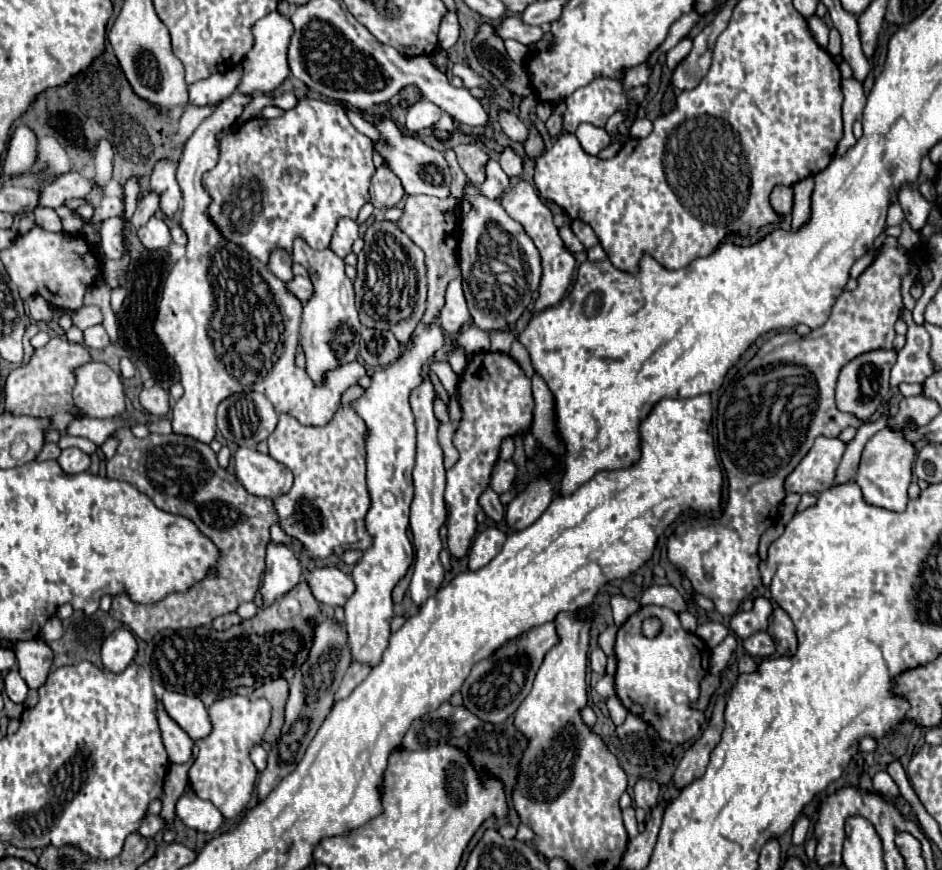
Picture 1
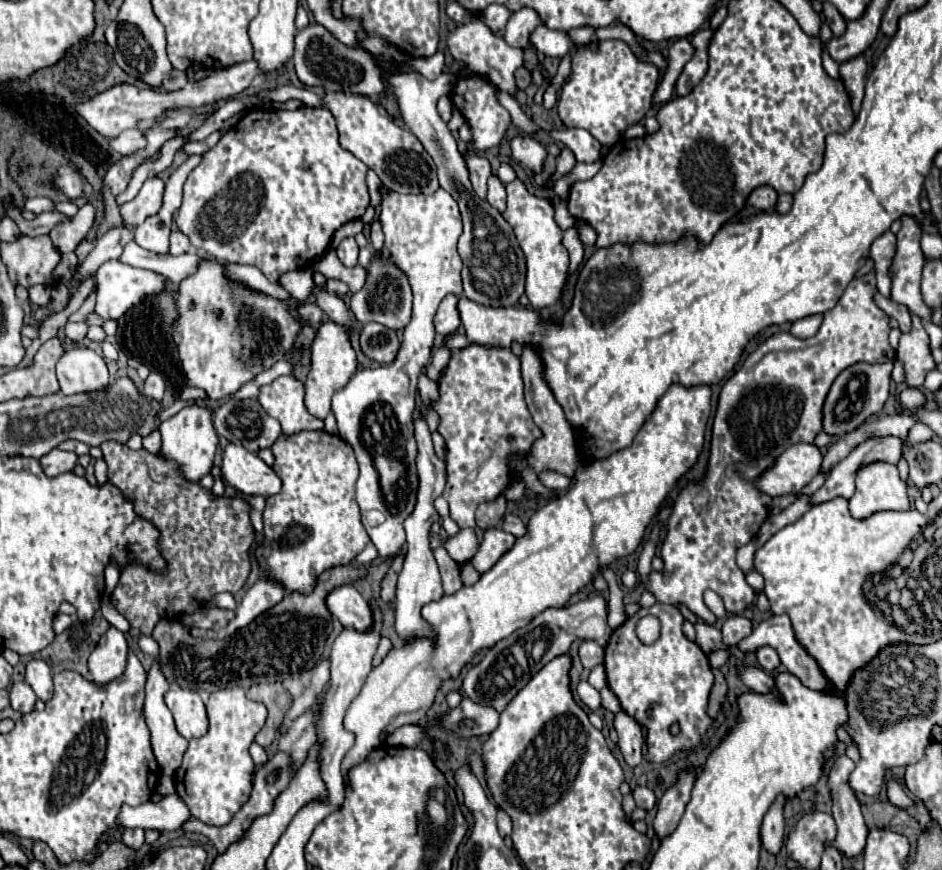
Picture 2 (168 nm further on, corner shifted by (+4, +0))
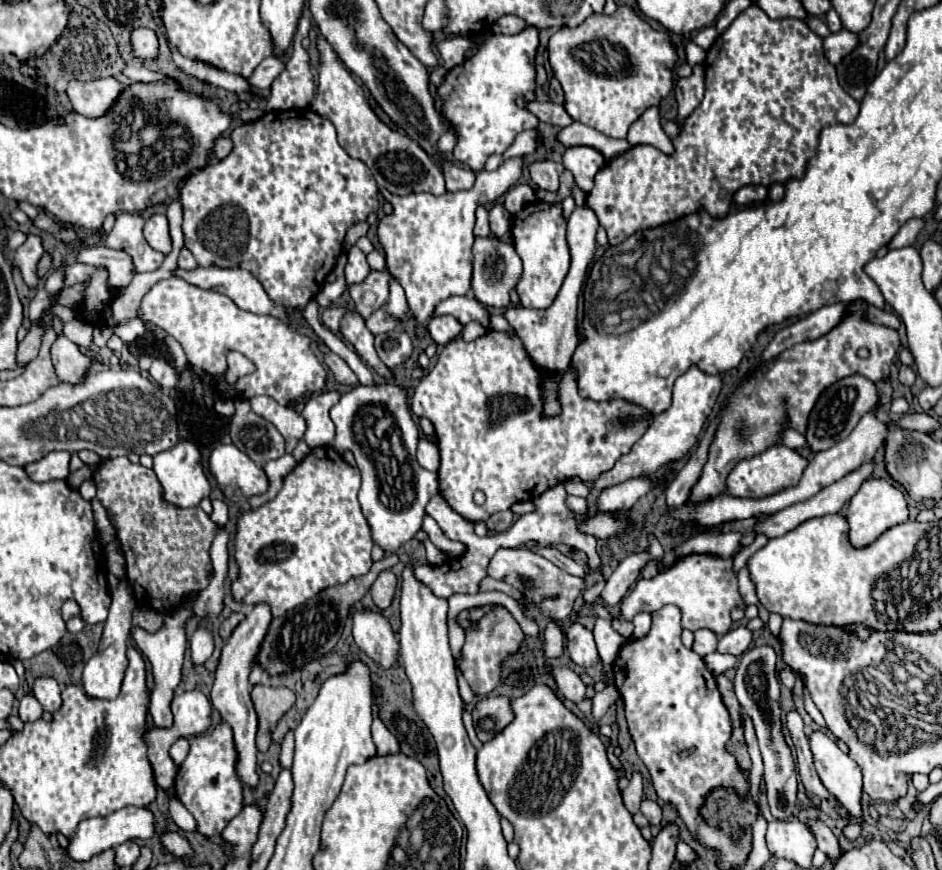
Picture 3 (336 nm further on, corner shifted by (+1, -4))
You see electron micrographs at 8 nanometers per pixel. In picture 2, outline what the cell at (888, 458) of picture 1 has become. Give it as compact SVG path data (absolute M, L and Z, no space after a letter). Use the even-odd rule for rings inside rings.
M868 463L856 475L856 493L850 497L850 513L864 519L876 511L906 511L910 501L906 483L892 463Z

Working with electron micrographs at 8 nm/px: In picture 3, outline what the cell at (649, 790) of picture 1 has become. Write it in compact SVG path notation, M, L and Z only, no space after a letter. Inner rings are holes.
M645 799L645 801L641 803L641 813L647 817L649 825L659 825L659 823L661 823L661 807L659 807L655 801Z

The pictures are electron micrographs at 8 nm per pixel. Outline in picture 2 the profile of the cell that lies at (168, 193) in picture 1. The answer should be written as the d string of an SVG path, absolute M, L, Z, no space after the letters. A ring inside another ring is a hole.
M150 177L144 181L140 193L122 205L122 217L124 223L130 227L140 225L148 215L156 215L162 207L162 197L164 197L164 181L160 177Z

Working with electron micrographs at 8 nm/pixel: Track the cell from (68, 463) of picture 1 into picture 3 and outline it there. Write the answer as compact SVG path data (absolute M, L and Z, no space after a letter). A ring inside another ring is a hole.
M53 451L45 455L41 461L29 463L25 467L27 477L35 483L45 483L51 479L67 479L69 475L69 453L65 451Z

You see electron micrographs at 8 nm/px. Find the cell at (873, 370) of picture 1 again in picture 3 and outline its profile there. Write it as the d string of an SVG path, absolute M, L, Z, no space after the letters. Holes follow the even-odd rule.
M851 375L845 377L837 383L833 383L831 387L827 387L815 407L811 409L809 421L807 421L807 431L805 431L805 439L807 439L807 447L811 453L819 453L825 451L829 447L833 447L835 443L843 441L845 437L849 437L849 433L855 429L855 425L859 423L859 419L871 411L877 405L877 389L875 383L861 377L861 375Z

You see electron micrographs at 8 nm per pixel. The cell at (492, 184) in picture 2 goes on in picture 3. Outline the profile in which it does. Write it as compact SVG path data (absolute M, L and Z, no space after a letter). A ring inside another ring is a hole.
M495 203L489 211L489 225L491 225L491 233L495 237L503 237L509 227L511 227L511 215L505 211L505 207L501 203Z

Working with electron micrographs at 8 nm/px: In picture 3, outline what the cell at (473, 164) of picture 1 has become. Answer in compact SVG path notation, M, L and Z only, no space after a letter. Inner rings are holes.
M479 207L477 209L477 223L475 223L475 237L491 237L491 229L489 229L489 221L487 221L487 209Z

